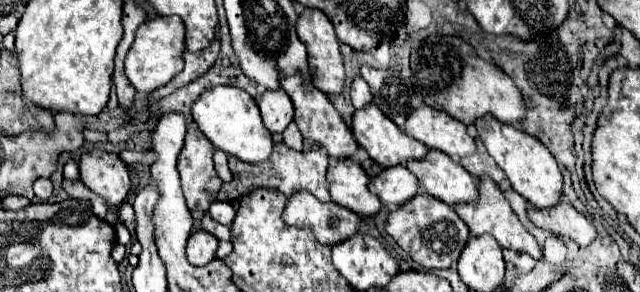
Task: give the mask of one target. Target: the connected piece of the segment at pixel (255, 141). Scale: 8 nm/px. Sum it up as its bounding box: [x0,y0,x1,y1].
[190,85,272,163]

